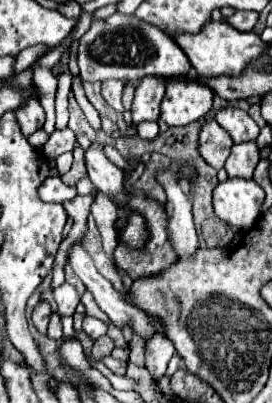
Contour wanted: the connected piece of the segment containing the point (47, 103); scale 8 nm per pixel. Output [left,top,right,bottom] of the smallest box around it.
[30,65,58,136]

